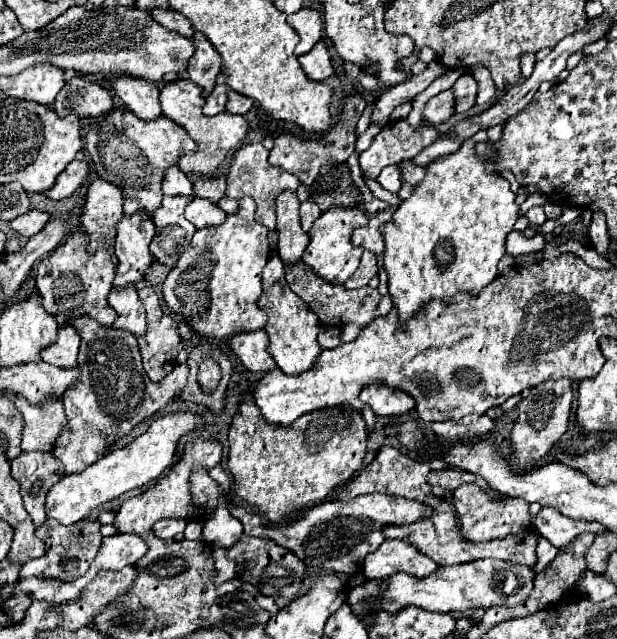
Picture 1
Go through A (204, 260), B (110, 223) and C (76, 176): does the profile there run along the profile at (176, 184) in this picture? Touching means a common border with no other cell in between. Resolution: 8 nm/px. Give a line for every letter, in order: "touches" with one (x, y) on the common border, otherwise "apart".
A: apart
B: apart
C: apart

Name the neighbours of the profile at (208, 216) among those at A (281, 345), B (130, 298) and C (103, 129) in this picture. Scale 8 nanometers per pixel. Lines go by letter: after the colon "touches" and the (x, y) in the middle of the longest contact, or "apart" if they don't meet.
A: apart
B: apart
C: apart

